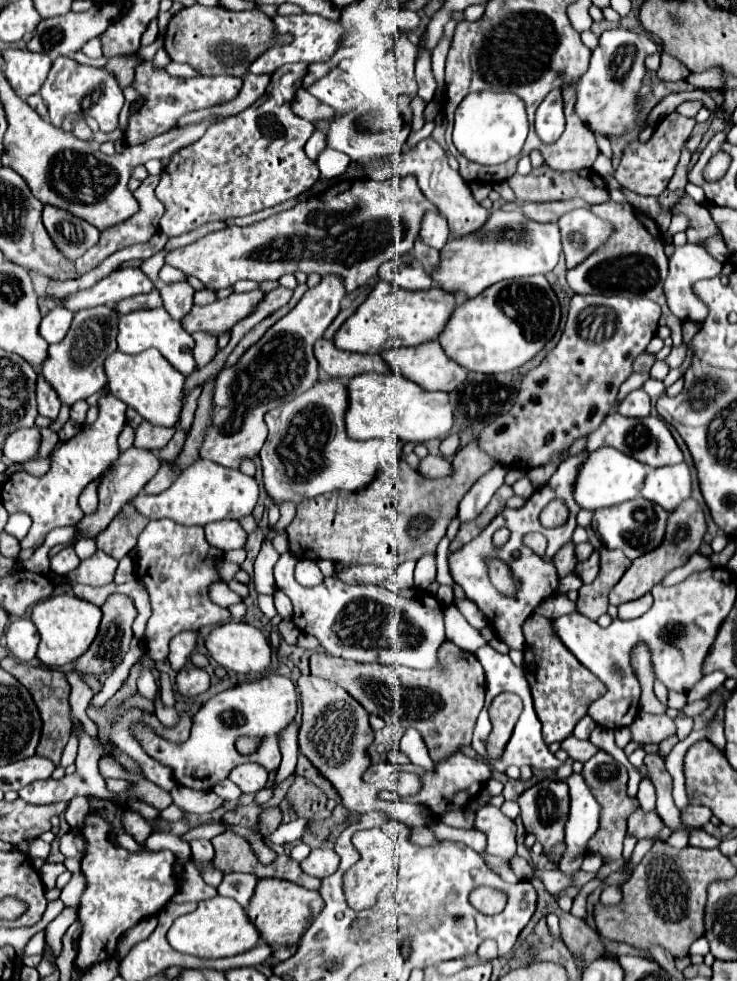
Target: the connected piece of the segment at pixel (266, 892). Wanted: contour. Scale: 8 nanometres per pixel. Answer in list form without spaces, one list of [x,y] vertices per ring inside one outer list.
[[[259,879],[255,895],[251,897],[247,915],[257,927],[261,939],[271,945],[297,945],[311,925],[311,919],[323,909],[319,891],[309,891],[297,883],[285,879]]]

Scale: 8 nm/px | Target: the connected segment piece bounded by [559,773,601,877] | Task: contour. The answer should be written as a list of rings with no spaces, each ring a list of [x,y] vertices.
[[[571,773],[565,783],[569,785],[571,813],[569,813],[569,821],[565,827],[567,851],[563,853],[563,859],[559,861],[559,869],[563,875],[573,877],[581,869],[589,839],[599,829],[601,805],[593,797],[583,775]]]

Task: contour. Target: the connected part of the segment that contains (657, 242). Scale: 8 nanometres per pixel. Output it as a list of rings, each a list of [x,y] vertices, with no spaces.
[[[615,201],[593,205],[591,211],[597,217],[609,221],[613,225],[613,233],[585,261],[577,263],[573,269],[567,271],[567,283],[575,293],[601,293],[601,291],[627,289],[639,295],[647,295],[649,299],[655,299],[663,309],[659,323],[671,327],[673,345],[679,347],[683,343],[681,321],[669,311],[667,297],[663,293],[663,283],[667,279],[667,255],[663,251],[663,237],[659,233],[657,223],[651,217],[637,211],[635,207],[625,203],[615,203]]]

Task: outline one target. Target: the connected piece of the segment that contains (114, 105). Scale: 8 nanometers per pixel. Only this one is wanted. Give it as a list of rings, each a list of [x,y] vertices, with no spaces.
[[[59,57],[53,61],[51,75],[41,87],[41,97],[49,107],[49,119],[55,127],[61,129],[67,115],[89,115],[99,123],[103,133],[109,133],[117,127],[117,117],[125,101],[123,91],[113,75],[109,75],[105,69],[81,65],[69,57]]]

